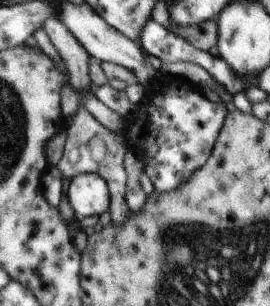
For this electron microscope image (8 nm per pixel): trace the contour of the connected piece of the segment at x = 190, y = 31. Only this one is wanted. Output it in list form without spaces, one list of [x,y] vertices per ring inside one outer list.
[[[216,19],[189,26],[178,25],[169,20],[167,28],[176,35],[187,39],[199,50],[208,51],[218,46],[219,27]]]

